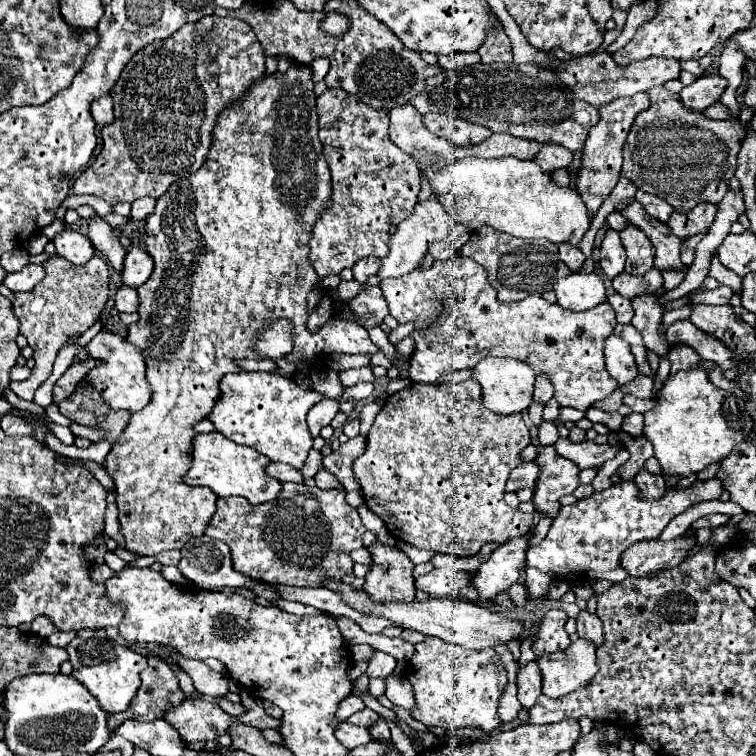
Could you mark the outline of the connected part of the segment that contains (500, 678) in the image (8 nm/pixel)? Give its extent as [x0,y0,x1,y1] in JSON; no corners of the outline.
[404,637,506,733]

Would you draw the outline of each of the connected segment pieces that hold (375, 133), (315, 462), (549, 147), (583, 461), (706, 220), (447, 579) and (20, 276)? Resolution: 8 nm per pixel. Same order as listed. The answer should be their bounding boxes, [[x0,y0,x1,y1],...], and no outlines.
[[310,89,420,279],[300,448,322,479],[534,143,572,173],[554,439,622,469],[668,203,718,239],[416,569,472,597],[4,265,44,293]]

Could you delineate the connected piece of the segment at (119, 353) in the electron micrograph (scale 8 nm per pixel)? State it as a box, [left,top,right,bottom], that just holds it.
[82,331,150,413]

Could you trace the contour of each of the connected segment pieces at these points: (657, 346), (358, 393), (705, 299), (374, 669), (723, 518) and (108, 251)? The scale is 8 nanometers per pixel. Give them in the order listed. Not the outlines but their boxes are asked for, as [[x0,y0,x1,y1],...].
[[632,293,670,355],[342,382,374,401],[692,287,736,305],[368,651,396,679],[692,513,730,529],[88,217,126,271]]

